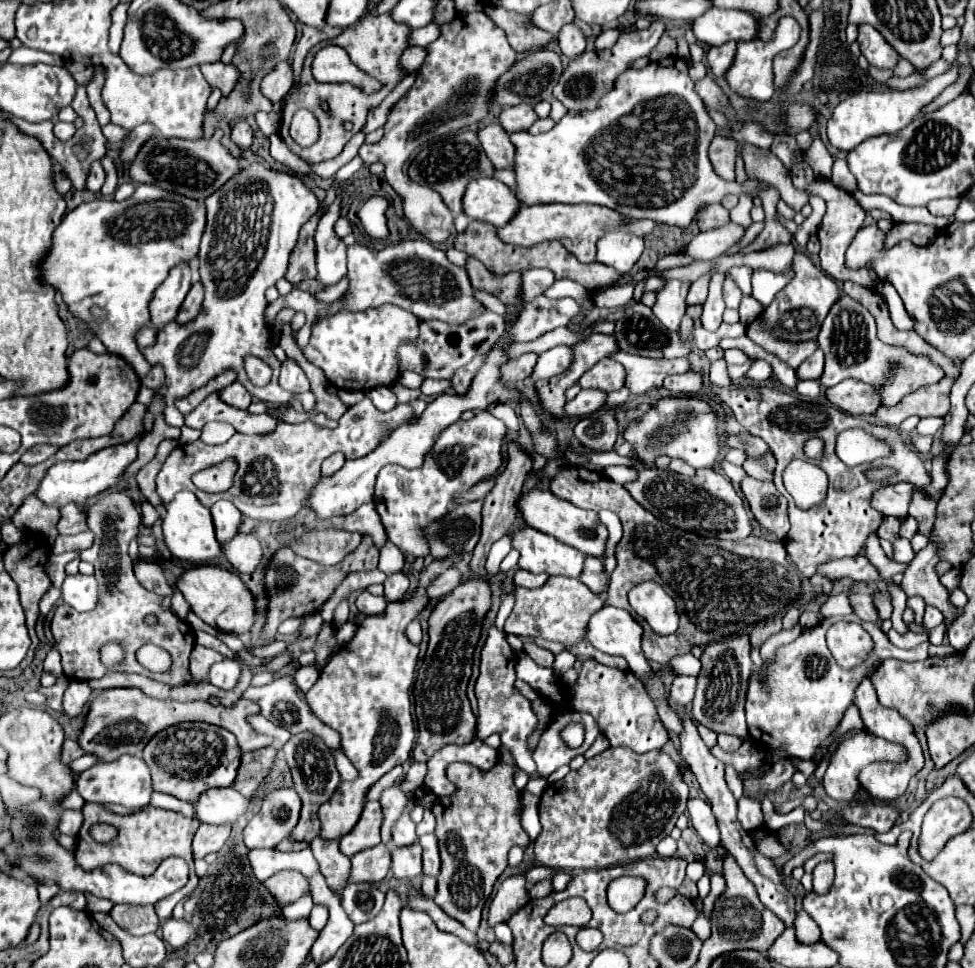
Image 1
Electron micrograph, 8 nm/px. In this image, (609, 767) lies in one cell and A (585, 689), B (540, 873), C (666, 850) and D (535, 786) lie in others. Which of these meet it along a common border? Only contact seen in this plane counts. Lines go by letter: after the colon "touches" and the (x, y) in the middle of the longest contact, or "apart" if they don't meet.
A: touches (634, 750)
B: touches (547, 865)
C: touches (658, 844)
D: touches (544, 789)

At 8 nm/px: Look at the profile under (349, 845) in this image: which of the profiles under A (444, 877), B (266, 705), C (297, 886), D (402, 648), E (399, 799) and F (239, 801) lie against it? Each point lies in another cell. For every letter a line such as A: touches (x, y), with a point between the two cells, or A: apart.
A: apart
B: apart
C: apart
D: touches (356, 821)
E: touches (381, 820)
F: apart

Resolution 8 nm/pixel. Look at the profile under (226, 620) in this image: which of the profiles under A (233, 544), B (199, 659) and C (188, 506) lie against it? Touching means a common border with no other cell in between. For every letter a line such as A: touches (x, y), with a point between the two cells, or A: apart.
A: touches (231, 568)
B: apart
C: touches (206, 562)

